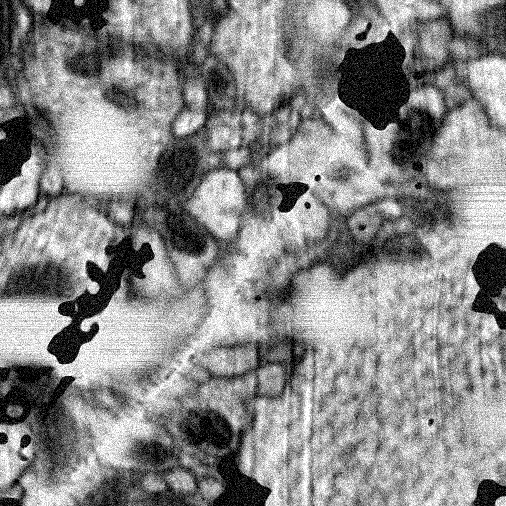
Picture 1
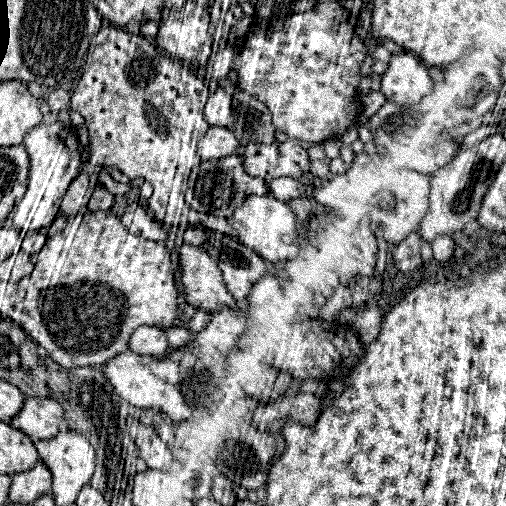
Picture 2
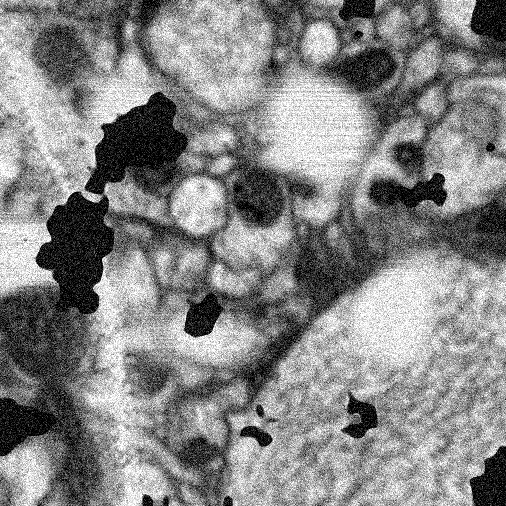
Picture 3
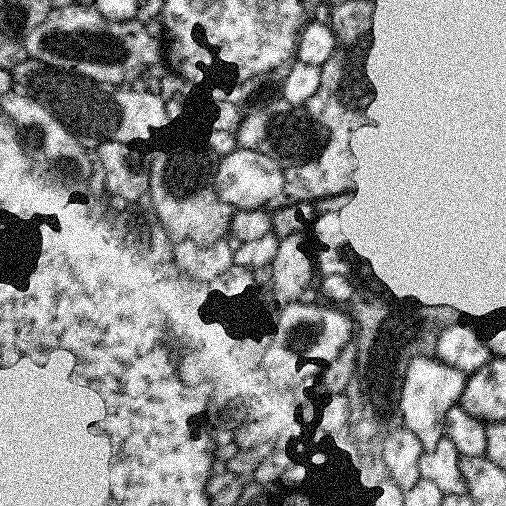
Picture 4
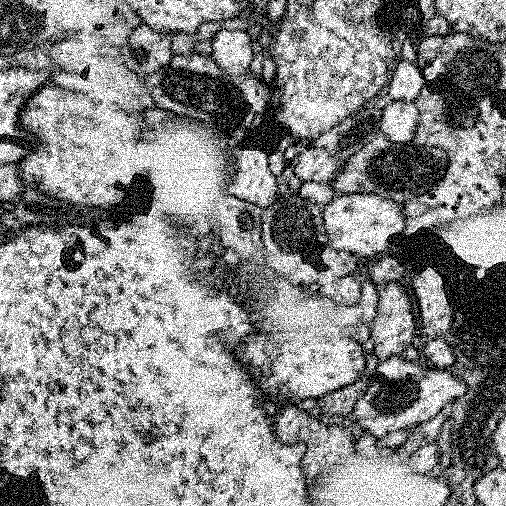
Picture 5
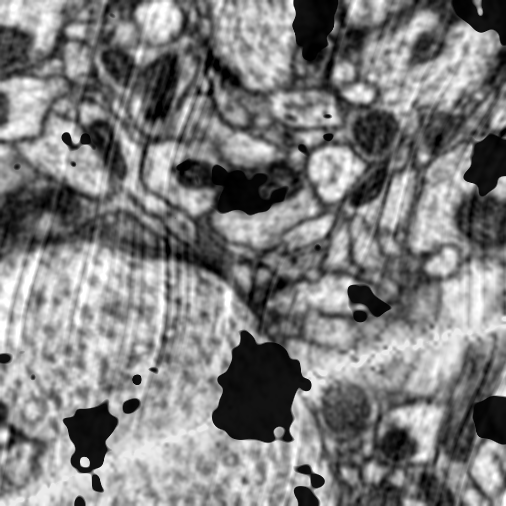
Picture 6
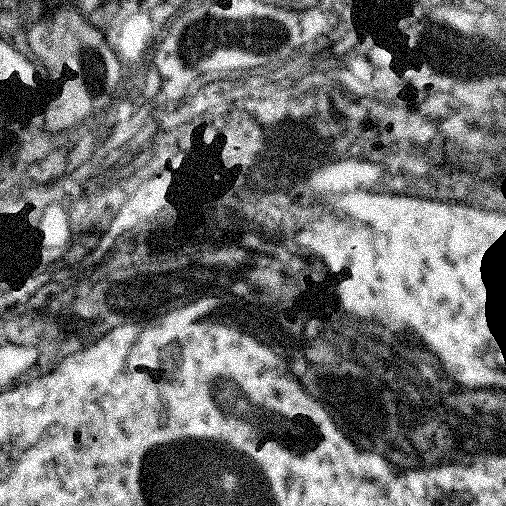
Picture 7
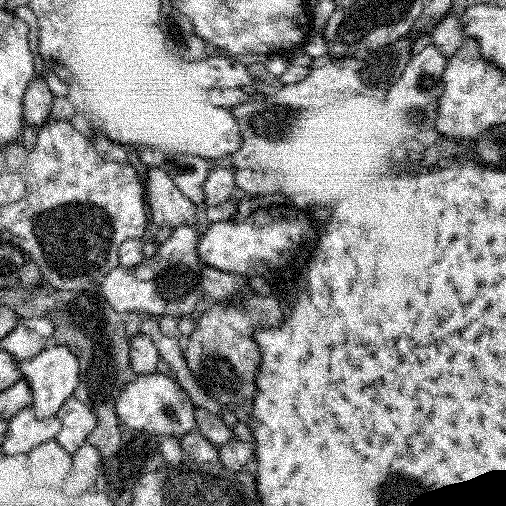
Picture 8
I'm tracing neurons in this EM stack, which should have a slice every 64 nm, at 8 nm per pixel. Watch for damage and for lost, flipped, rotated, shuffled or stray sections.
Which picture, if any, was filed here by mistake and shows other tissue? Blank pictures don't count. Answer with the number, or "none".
7

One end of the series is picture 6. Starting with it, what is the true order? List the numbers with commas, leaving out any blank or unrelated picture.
6, 1, 2, 8, 3, 5, 4

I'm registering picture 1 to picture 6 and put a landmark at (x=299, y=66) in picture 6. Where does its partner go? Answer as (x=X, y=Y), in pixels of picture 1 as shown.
(x=230, y=88)

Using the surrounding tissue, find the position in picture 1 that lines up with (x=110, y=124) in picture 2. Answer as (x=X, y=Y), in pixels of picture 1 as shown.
(x=69, y=113)

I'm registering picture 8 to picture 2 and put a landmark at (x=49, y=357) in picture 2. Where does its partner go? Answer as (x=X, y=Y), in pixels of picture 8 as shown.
(x=46, y=281)

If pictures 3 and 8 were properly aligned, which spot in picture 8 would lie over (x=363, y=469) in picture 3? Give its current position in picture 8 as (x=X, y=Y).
(x=423, y=409)

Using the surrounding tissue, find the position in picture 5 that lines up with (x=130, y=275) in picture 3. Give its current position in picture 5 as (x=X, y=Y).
(x=401, y=307)

